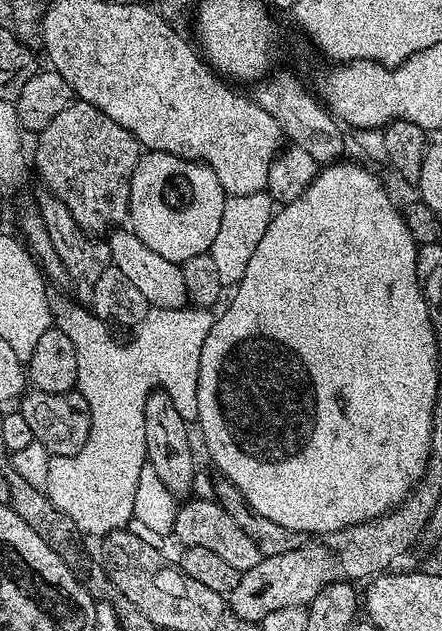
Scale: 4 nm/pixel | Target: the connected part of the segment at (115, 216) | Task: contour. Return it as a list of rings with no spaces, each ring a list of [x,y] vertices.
[[[76,99],[38,133],[36,140],[39,141],[35,152],[33,148],[34,171],[43,179],[46,191],[71,211],[74,223],[79,223],[87,232],[103,234],[128,219],[126,203],[99,204],[102,200],[127,202],[131,199],[131,179],[141,155],[141,145],[125,126],[113,122],[100,108]]]

